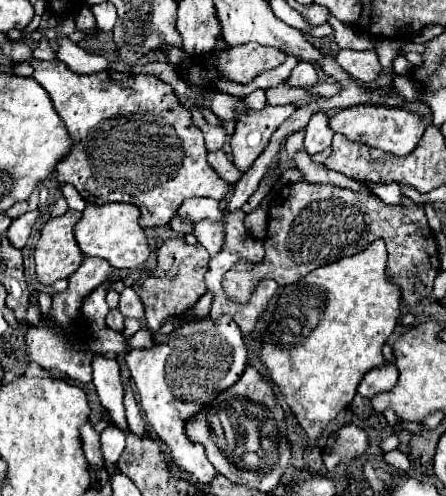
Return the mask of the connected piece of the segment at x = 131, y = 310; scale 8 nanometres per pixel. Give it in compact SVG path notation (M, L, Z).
M126 287L122 293L120 293L120 303L118 303L118 309L124 317L136 317L136 319L142 319L142 301L138 299L138 295Z

